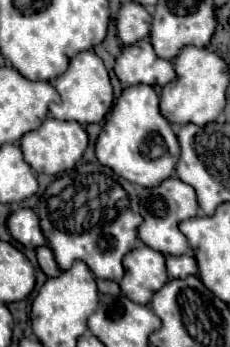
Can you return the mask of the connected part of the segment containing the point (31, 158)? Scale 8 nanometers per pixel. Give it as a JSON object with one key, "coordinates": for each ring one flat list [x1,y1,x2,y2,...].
{"coordinates":[[47,116,47,120,41,124,39,130,33,130,21,138,21,150,25,156,25,162,35,172,45,174,57,174,63,170,71,170,77,160,81,160,85,148,87,148,87,132,79,122,61,122,53,116]]}

